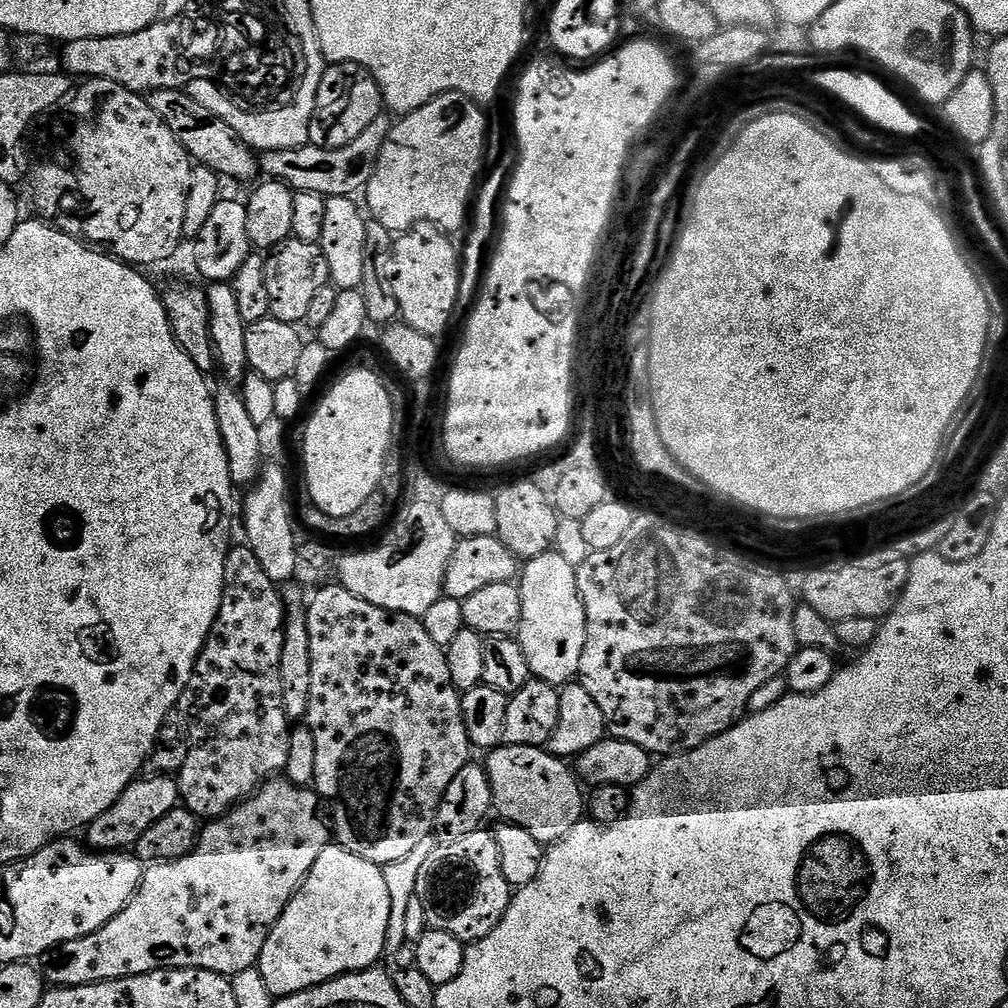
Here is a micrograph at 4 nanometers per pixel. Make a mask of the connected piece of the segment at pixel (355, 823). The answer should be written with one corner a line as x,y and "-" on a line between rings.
332,582
316,592
316,597
307,601
308,629
310,630
310,706
306,717
306,727
314,734
314,788
325,801
332,803
330,820
334,825
335,839
358,858
366,858
366,862
374,862
381,866
390,862
398,862
398,858
406,858
422,838
433,835
436,827
438,806
446,794
446,786
454,782
458,770
470,763
470,745
466,734
466,722
462,722
461,692
454,686
454,678
450,678
450,662
445,649
432,641
426,634
423,619
408,616
404,612
391,612
382,606
374,606
366,602
366,598
358,598
358,594
350,594
339,582

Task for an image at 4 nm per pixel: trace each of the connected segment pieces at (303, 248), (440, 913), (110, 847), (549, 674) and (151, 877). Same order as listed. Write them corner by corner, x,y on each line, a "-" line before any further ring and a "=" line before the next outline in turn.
289,238
279,248
269,251
264,261
266,291
270,298
270,314
278,322
299,325
306,321
310,301
317,296
322,286
330,283
326,254
322,254
319,243
=
481,830
474,834
465,834
463,838
437,843
434,854
426,858
426,863
418,874
416,887
416,896
422,898
422,910
426,910
428,927
446,930
446,934
454,934
454,938
465,942
486,938
486,934
490,934
490,930
494,930
494,926
502,922
513,895
512,885
506,874
502,874
502,854
498,850
495,831
492,830
=
155,774
145,775
143,778
137,778
129,784
127,790
94,822
90,822
86,829
87,847
101,852
115,852
117,850
131,849
170,810
174,810
180,804
180,791
172,776
157,776
=
559,550
543,552
523,565
518,576
518,587
522,594
522,622
518,639
533,677
557,686
575,681
580,670
582,646
586,642
586,614
578,594
576,564
568,561
=
287,778
267,780
247,800
240,801
224,816
217,816
215,820
207,821
199,829
196,845
191,852
187,852
185,856
177,860
157,860
149,863
144,869
144,877
134,898
130,898
126,910
122,910
122,914
118,914
118,918
106,922
106,926
102,926
102,930
98,930
94,934
86,934
74,942
61,944
59,948
45,952
43,956
39,957
40,975
49,985
58,988
73,988
107,980
121,980
127,976
141,976
147,972
158,972
162,968
197,968
231,978
242,970
257,967
260,963
262,946
266,946
266,938
270,934
270,930
276,925
278,918
282,918
282,910
286,910
290,898
294,898
294,894
300,888
306,874
310,874
310,866
314,866
314,862
318,862
318,854
322,854
322,850
326,850
326,846
330,843
330,824
325,813
324,816
320,813
320,804
322,805
321,797
311,787
295,784

